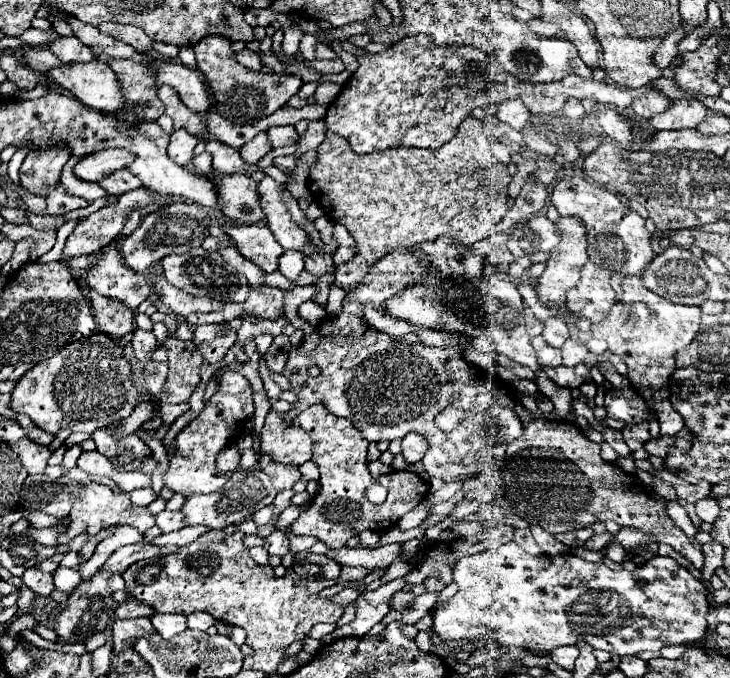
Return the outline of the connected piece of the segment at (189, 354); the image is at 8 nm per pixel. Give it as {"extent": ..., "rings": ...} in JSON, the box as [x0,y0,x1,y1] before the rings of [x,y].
{"extent":[159,336,203,404],"rings":[[[169,336],[161,348],[169,350],[169,380],[159,392],[159,402],[167,404],[181,404],[189,402],[195,388],[201,384],[199,368],[203,362],[203,356],[199,350],[195,350],[193,342],[183,342],[173,336]]]}

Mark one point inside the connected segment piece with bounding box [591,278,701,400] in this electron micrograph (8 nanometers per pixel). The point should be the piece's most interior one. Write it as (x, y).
(646, 331)

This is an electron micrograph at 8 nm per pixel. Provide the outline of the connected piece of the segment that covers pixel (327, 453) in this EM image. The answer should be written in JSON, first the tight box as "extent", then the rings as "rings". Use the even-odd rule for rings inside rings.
{"extent":[291,402,429,548],"rings":[[[323,402],[309,406],[295,420],[295,428],[305,430],[313,440],[313,462],[319,466],[319,494],[311,500],[309,508],[293,522],[291,530],[299,536],[313,536],[325,542],[329,548],[341,548],[351,536],[357,536],[364,530],[385,532],[401,520],[403,514],[413,510],[429,492],[429,486],[423,478],[413,472],[391,472],[389,476],[373,478],[367,468],[367,440],[355,430],[347,418],[331,414]],[[379,482],[387,488],[387,500],[383,504],[371,504],[365,498],[367,486]]]}

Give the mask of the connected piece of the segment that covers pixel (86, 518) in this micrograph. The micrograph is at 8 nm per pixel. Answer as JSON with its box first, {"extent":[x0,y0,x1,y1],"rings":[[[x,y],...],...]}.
{"extent":[63,468,155,538],"rings":[[[63,468],[63,478],[73,480],[81,488],[79,498],[75,496],[75,500],[73,500],[69,538],[75,538],[75,536],[79,536],[85,530],[87,530],[87,534],[93,536],[93,534],[101,532],[101,528],[115,526],[115,524],[135,526],[141,534],[145,534],[145,530],[149,530],[149,528],[155,526],[155,516],[147,510],[147,506],[135,506],[135,504],[131,504],[127,492],[117,492],[117,490],[111,490],[109,486],[105,486],[105,484],[93,482],[91,476],[87,472],[83,472],[81,468],[73,468],[73,470]]]}

